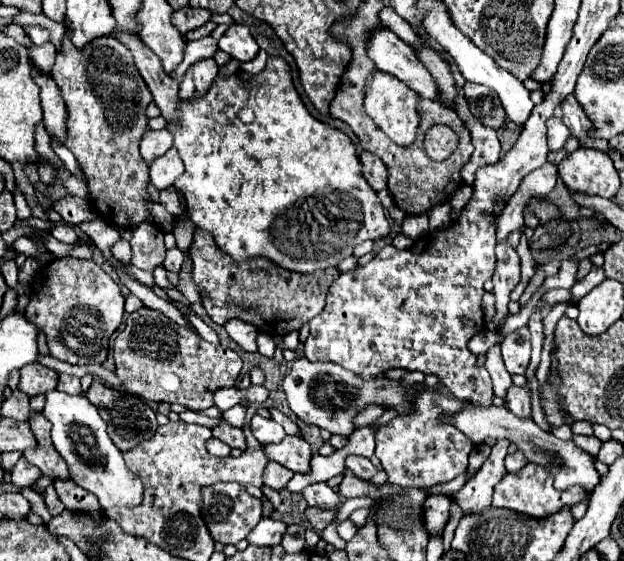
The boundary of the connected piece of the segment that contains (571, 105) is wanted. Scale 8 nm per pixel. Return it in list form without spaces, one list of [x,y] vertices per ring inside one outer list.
[[[574,95],[566,97],[566,101],[562,103],[562,109],[564,109],[564,115],[584,115],[584,109],[580,109]]]

